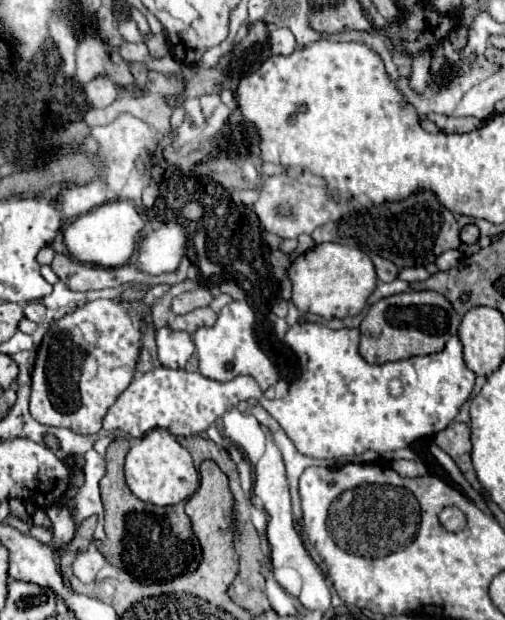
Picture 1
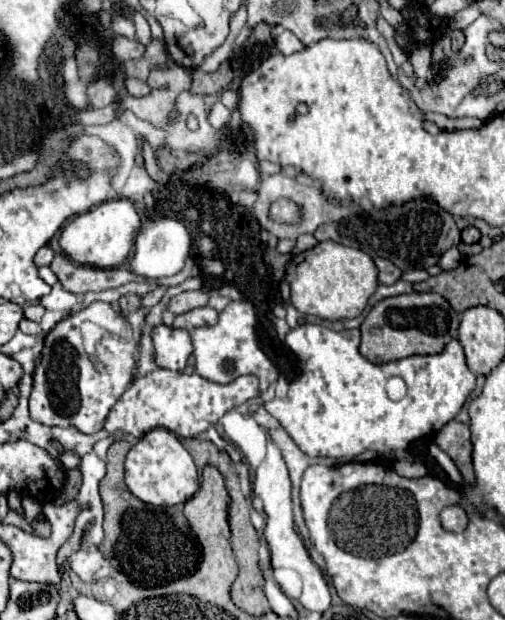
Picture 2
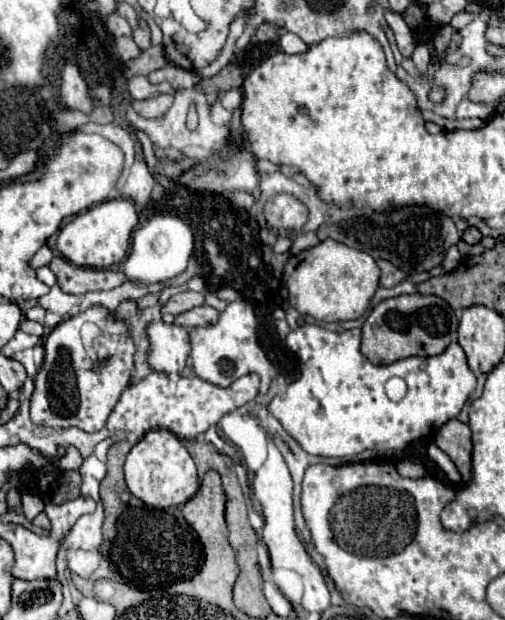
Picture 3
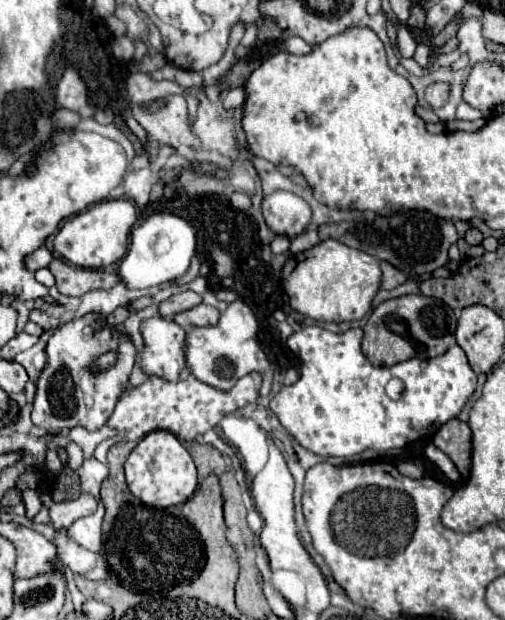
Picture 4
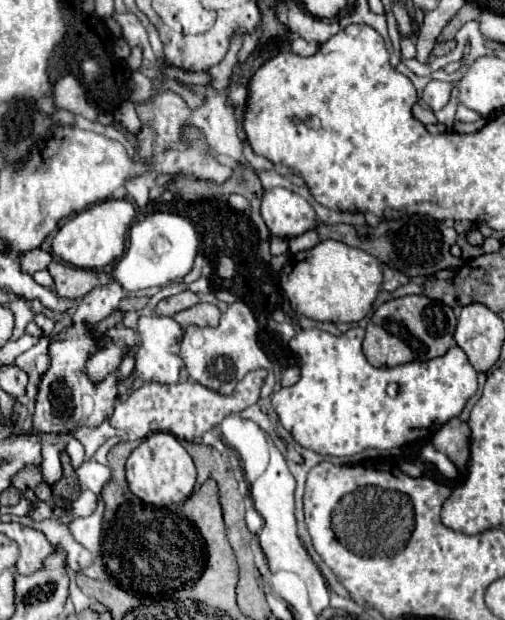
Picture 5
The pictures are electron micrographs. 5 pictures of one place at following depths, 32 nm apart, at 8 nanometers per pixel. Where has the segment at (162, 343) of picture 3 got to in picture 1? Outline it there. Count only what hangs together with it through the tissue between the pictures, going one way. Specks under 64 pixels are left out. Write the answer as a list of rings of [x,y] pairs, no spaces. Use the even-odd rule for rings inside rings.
[[[160,328],[156,334],[158,360],[168,368],[184,368],[196,346],[186,332],[174,332],[170,328]]]

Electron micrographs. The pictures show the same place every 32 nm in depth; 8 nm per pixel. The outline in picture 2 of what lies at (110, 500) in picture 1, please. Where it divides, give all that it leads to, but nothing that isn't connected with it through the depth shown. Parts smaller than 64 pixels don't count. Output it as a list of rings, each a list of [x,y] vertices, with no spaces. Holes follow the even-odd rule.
[[[118,440],[108,448],[108,472],[100,482],[100,496],[104,504],[104,542],[100,552],[112,564],[120,564],[116,560],[116,542],[122,532],[122,514],[130,508],[146,508],[146,504],[136,500],[132,492],[124,484],[124,458],[130,450],[128,440]]]

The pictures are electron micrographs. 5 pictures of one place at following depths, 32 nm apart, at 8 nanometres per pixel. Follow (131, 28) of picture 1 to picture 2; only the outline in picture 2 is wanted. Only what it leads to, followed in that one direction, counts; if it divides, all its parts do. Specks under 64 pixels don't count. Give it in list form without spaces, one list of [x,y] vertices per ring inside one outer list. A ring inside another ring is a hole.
[[[114,16],[114,18],[112,18],[112,30],[114,30],[118,36],[124,36],[124,38],[128,38],[128,40],[138,40],[138,38],[136,38],[134,22],[128,20],[128,18]]]

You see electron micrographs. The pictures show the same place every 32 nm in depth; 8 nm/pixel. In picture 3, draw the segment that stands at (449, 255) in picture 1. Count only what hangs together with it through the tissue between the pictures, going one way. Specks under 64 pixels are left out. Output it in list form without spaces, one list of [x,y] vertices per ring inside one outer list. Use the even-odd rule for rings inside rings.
[[[452,246],[452,248],[446,252],[446,258],[444,258],[444,262],[442,262],[442,268],[444,268],[446,272],[452,272],[452,270],[458,268],[458,264],[460,264],[460,254],[458,254],[458,248]]]

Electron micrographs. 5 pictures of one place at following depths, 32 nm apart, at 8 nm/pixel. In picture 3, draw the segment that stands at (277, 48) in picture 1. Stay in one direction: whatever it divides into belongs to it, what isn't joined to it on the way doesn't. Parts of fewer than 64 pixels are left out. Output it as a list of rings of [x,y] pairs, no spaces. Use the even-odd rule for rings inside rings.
[[[282,32],[280,34],[280,50],[284,54],[298,54],[298,52],[304,52],[308,46],[292,32]]]

